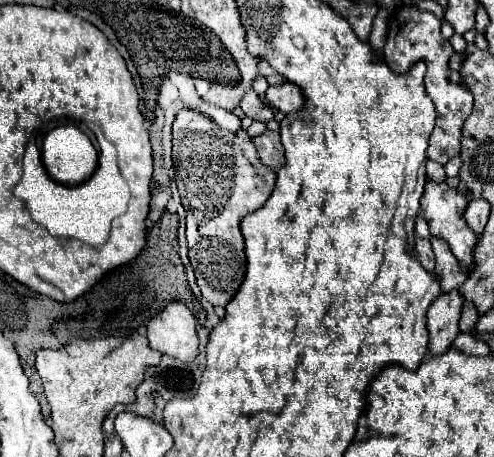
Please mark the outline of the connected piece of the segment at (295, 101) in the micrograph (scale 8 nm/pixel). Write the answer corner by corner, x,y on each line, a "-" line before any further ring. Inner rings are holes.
284,82
284,84
276,84
276,86
270,86
268,92
266,92
266,100
282,110
282,112
298,112
304,108
304,96
302,96
302,90
292,84
292,82

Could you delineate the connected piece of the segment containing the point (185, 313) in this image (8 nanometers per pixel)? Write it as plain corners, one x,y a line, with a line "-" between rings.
168,304
156,318
148,322
148,342
150,348
160,354
172,356
186,364
194,362
198,356
198,334
196,334
196,318
182,304

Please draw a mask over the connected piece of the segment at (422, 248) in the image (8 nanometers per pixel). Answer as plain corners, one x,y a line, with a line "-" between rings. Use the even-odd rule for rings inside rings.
416,238
416,256
420,260
420,264
428,270
428,272
434,272
434,252
432,252
432,246
430,246
430,240
426,238

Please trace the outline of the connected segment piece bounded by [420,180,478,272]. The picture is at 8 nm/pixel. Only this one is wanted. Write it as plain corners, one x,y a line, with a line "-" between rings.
428,180
426,182
426,188
424,188
424,194
420,198
420,216
424,216
430,224
430,232
448,242
452,254
456,256
458,264
462,270
472,270
474,266
474,248
478,244
478,236
468,228
466,220
464,220
464,210
468,208
468,198
466,194
460,194
456,188
450,188
446,182
434,182
434,180

